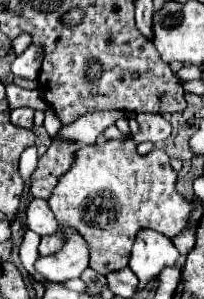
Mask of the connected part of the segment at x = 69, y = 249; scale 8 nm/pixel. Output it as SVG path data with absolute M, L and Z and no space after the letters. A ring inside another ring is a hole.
M62 229L66 233L66 245L56 255L38 257L34 267L44 275L46 281L64 283L76 279L88 267L88 245L72 229Z

